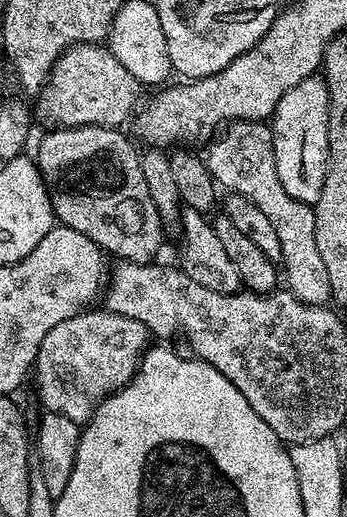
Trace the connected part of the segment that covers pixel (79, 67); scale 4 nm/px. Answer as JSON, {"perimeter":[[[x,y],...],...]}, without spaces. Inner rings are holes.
{"perimeter":[[[72,44],[57,58],[51,67],[51,75],[47,77],[41,91],[39,101],[33,104],[33,116],[44,125],[44,129],[52,128],[80,128],[81,126],[101,126],[102,128],[119,128],[130,121],[140,107],[139,91],[141,85],[121,62],[111,53],[110,47],[98,44]]]}

